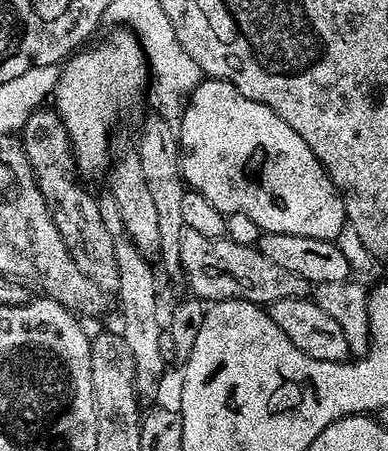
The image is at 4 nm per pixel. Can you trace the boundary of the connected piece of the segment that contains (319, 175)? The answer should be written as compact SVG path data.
M213 79L201 81L194 94L190 96L190 102L186 104L186 110L176 132L178 134L178 147L182 150L183 182L200 195L204 195L204 199L208 199L208 203L212 203L212 207L216 207L221 213L246 215L258 225L262 233L304 235L308 239L324 239L332 242L337 242L340 231L347 228L346 208L342 202L342 195L324 171L320 159L316 159L316 155L312 155L312 147L308 147L308 143L304 143L304 139L300 139L300 135L296 135L296 131L292 131L292 127L288 127L288 123L284 123L284 119L280 119L280 115L276 115L276 111L264 107L264 103L256 103L252 99L240 95L240 91L236 91L236 87L232 87L232 83Z

